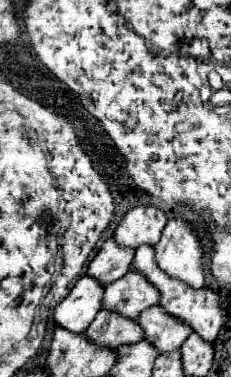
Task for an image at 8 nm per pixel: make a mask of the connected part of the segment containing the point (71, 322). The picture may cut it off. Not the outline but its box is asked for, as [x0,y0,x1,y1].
[53,277,101,333]

